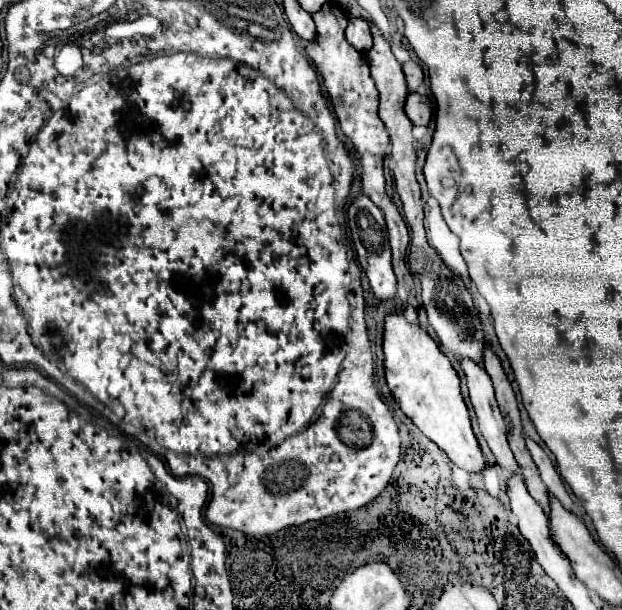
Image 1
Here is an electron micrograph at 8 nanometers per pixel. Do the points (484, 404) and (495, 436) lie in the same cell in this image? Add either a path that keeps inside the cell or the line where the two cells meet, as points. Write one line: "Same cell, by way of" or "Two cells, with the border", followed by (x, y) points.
Same cell, by way of (488, 420)

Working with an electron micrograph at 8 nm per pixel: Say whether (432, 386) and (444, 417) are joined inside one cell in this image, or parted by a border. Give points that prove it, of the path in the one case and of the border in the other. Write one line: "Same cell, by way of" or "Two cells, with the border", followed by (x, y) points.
Same cell, by way of (435, 402)

